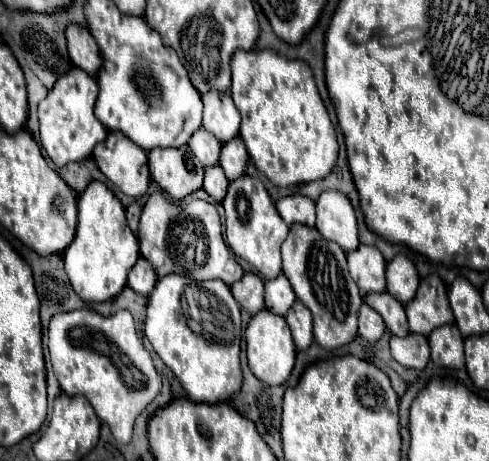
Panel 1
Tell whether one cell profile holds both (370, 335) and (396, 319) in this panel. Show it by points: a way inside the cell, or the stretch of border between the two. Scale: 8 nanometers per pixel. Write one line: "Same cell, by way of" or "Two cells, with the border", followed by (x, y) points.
Two cells, with the border (363, 302), (366, 303), (366, 305), (372, 307), (372, 309), (375, 309), (382, 316), (382, 319), (384, 320), (387, 330)

